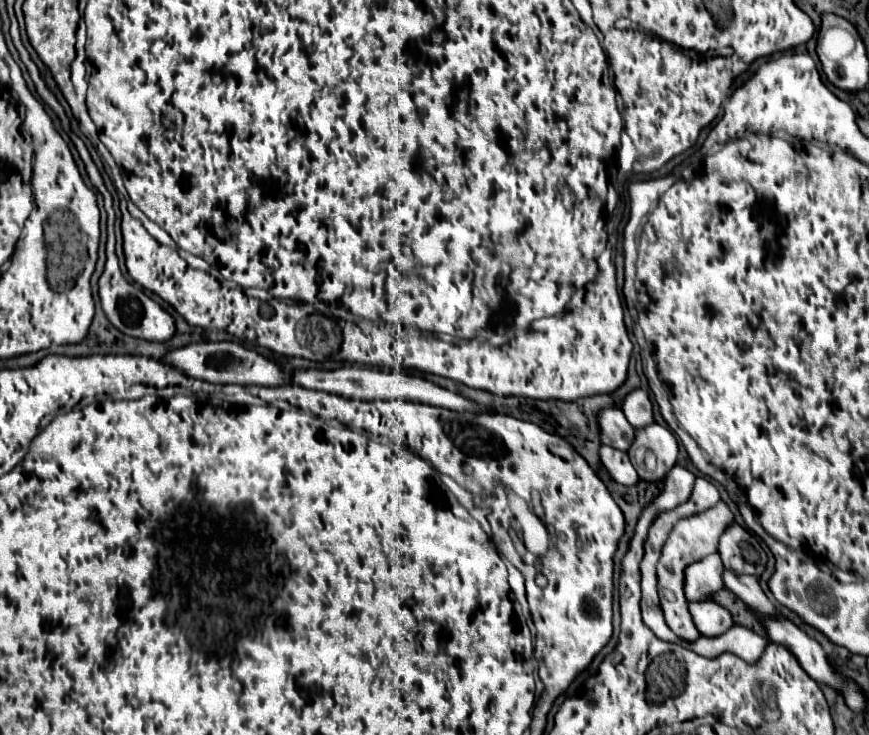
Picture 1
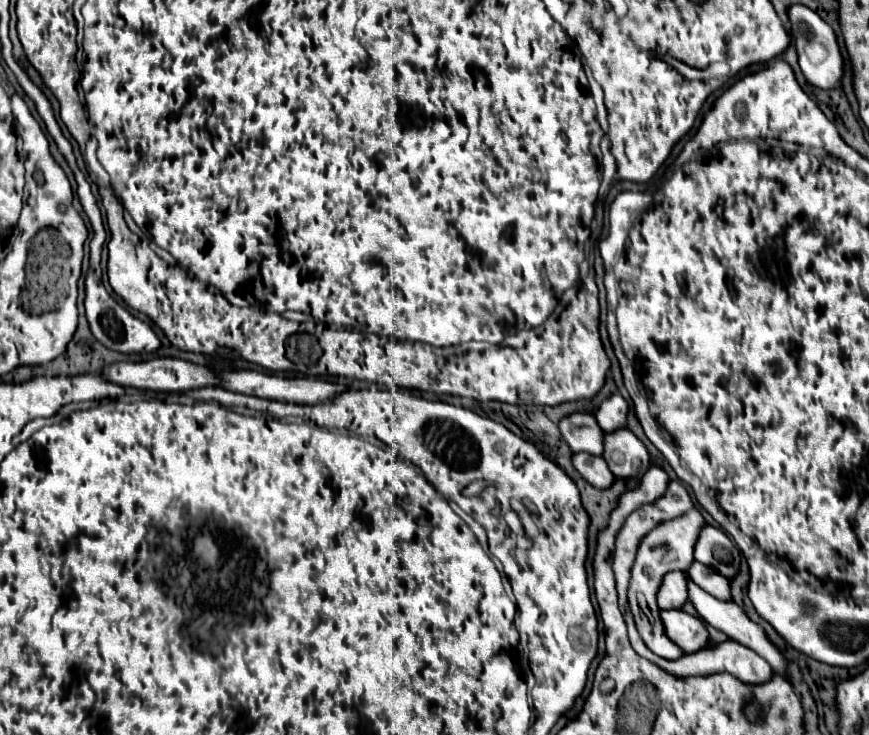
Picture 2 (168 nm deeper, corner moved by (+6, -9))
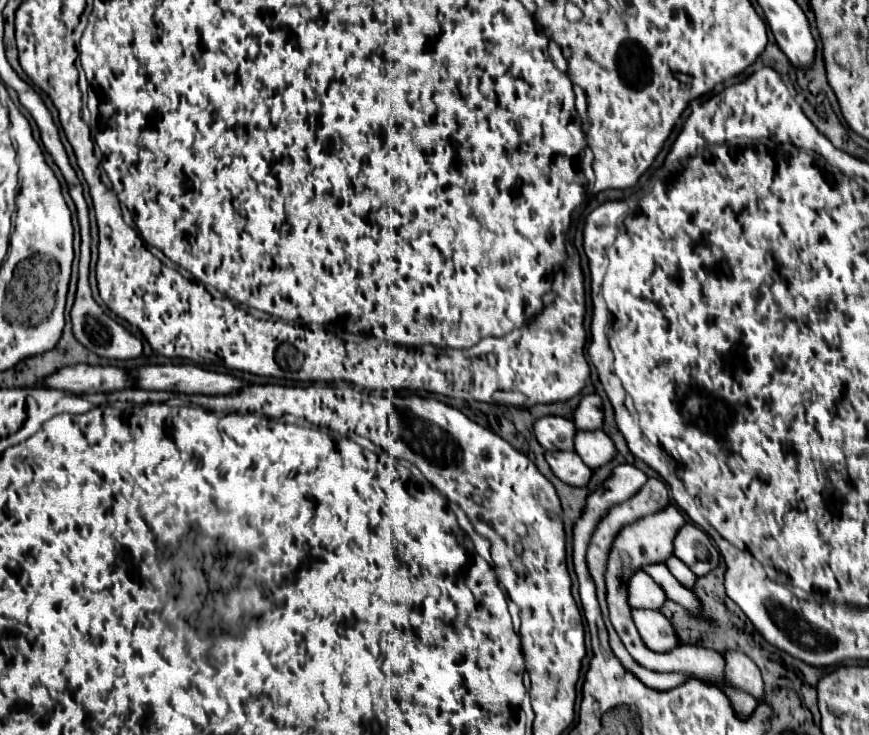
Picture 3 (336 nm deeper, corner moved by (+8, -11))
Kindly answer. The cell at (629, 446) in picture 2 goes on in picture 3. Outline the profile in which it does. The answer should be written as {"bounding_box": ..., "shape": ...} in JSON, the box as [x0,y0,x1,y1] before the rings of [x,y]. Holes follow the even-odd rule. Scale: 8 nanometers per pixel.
{"bounding_box":[575,430,617,468],"shape":[[[579,430],[575,436],[575,450],[581,456],[581,460],[585,460],[585,464],[591,468],[601,468],[613,462],[613,458],[617,456],[615,442],[603,430],[595,432]]]}

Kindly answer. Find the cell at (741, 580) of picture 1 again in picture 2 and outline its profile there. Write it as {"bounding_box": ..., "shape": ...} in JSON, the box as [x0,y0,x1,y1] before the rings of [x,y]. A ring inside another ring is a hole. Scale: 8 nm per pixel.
{"bounding_box":[687,562,731,600],"shape":[[[693,562],[693,566],[687,570],[687,574],[691,576],[691,580],[701,586],[705,592],[709,592],[715,598],[723,598],[723,600],[731,600],[729,594],[729,580],[723,578],[721,574],[715,574],[715,570]]]}

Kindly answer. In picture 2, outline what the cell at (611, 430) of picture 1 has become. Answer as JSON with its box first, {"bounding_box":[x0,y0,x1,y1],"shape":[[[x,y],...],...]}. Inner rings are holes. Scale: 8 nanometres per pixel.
{"bounding_box":[559,414,603,456],"shape":[[[569,414],[559,422],[559,432],[573,452],[587,452],[601,456],[603,430],[599,430],[591,414]]]}

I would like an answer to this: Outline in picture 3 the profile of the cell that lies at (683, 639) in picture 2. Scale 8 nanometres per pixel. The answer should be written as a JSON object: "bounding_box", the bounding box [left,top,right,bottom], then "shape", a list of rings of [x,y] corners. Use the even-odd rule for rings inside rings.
{"bounding_box":[633,610,679,652],"shape":[[[633,610],[633,620],[645,644],[655,652],[669,652],[679,646],[679,636],[669,618],[659,610]]]}

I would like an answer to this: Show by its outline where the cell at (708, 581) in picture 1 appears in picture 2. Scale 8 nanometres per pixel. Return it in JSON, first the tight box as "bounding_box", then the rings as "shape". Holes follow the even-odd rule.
{"bounding_box":[657,572,687,610],"shape":[[[667,572],[661,580],[657,592],[657,606],[661,610],[681,608],[687,600],[687,586],[685,586],[685,572]]]}

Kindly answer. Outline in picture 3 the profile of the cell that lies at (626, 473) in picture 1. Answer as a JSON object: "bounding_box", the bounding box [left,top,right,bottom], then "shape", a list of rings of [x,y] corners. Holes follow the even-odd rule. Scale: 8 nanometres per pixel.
{"bounding_box":[547,452,593,486],"shape":[[[547,452],[547,462],[555,476],[571,486],[587,486],[593,470],[579,460],[577,452]]]}

